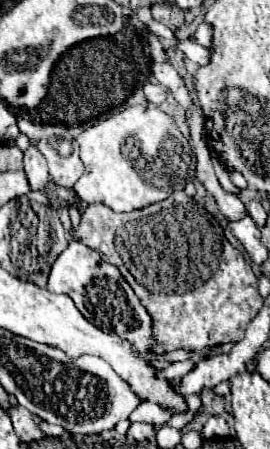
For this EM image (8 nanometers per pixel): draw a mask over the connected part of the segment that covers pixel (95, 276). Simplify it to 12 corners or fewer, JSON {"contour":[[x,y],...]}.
{"contour":[[70,239],[48,291],[72,297],[102,331],[168,363],[154,351],[152,317],[114,265]]}

